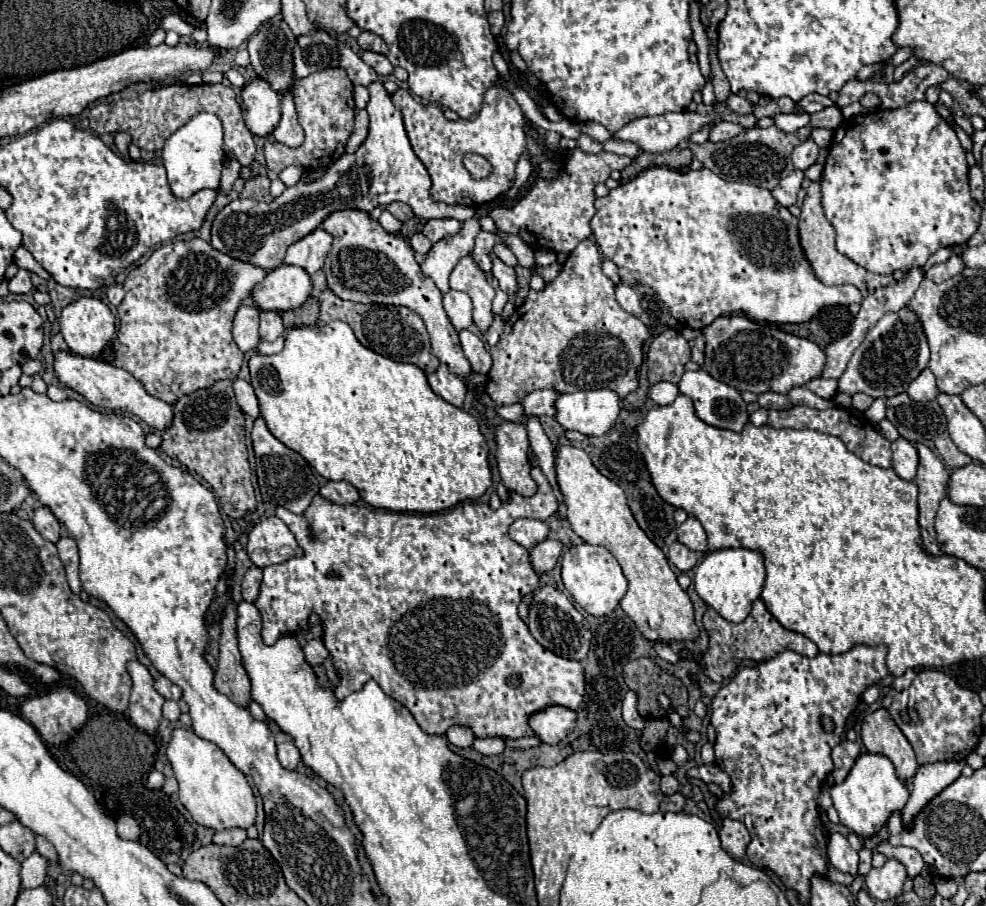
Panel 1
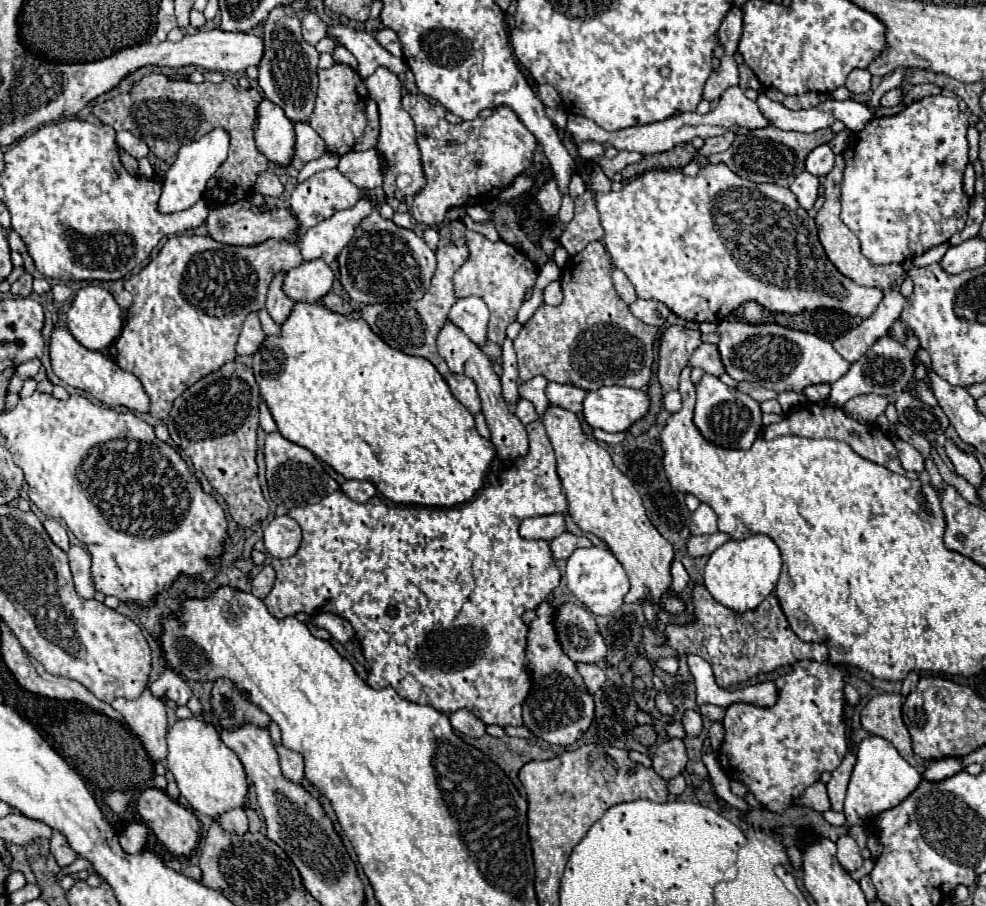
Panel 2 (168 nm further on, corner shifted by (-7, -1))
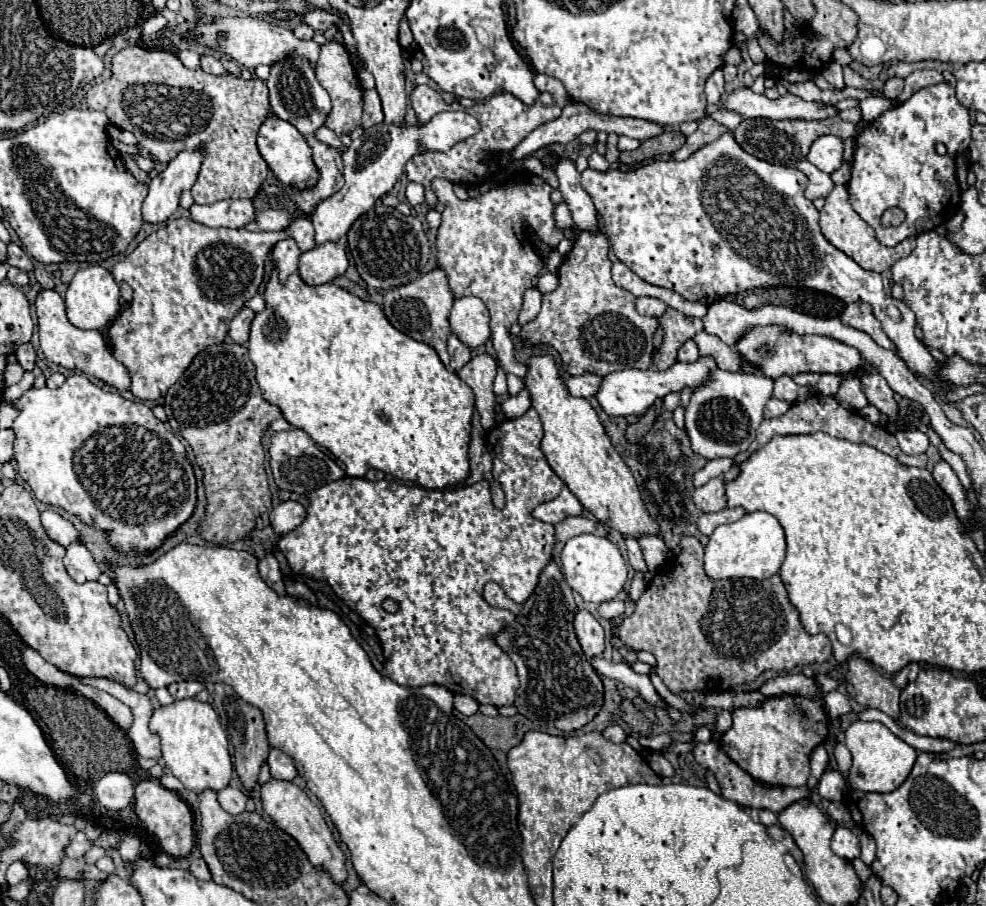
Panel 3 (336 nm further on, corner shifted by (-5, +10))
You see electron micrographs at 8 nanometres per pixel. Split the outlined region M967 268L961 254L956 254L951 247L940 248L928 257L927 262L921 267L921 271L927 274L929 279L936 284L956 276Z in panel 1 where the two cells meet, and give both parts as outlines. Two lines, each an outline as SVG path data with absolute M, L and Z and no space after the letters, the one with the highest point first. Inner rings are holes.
M945 247L936 250L934 254L928 257L927 262L925 262L921 267L921 271L923 271L925 274L928 274L930 267L934 266L934 264L939 264L945 260L948 260L948 258L950 258L950 256L953 254L955 254L955 252L952 251L951 247Z
M955 253L948 260L930 267L927 275L932 282L941 284L941 282L949 280L952 276L962 272L964 268L967 267L963 262L961 254Z

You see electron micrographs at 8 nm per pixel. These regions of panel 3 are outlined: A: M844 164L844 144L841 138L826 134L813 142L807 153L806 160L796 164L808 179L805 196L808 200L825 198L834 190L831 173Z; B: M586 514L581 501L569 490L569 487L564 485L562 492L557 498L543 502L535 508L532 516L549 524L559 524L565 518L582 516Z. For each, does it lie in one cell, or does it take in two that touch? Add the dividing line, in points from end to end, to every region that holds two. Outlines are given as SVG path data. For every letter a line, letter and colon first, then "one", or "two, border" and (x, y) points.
A: two, border (806, 159), (818, 167), (830, 175)
B: one

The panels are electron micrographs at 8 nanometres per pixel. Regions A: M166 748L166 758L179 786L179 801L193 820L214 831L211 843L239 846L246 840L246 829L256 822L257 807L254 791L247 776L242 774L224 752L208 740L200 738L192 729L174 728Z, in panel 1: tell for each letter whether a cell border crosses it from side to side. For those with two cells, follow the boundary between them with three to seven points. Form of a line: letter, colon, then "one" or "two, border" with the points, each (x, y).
A: two, border (245, 829), (235, 826), (214, 831)

